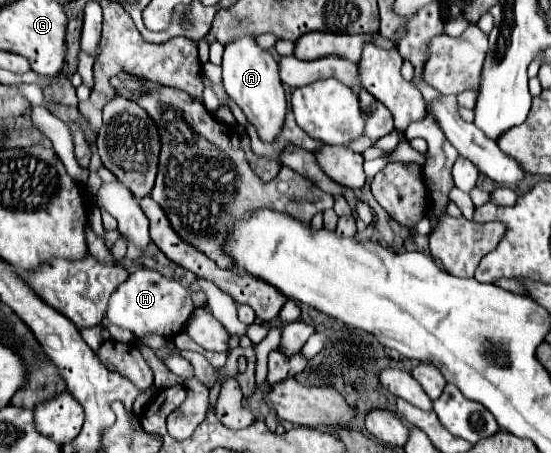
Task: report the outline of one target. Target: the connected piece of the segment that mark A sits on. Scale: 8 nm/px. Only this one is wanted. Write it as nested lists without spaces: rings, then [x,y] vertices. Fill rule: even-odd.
[[[246,33],[246,35],[236,37],[230,43],[226,43],[222,69],[224,69],[226,93],[238,103],[238,107],[244,111],[246,119],[258,129],[258,135],[264,141],[272,141],[278,135],[278,131],[282,129],[284,115],[288,109],[286,95],[284,95],[284,89],[282,89],[280,77],[278,77],[276,59],[256,43],[254,35]]]

